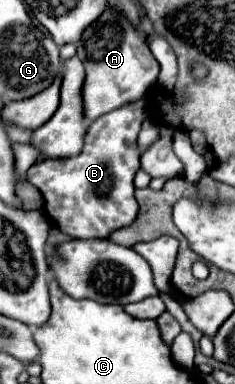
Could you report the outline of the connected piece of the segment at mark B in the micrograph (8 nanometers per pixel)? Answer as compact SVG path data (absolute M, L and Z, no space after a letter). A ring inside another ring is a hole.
M146 101L128 103L116 111L106 113L96 119L86 135L84 149L76 157L68 159L44 159L28 169L28 181L44 195L44 211L58 225L60 231L74 239L94 239L108 237L112 231L130 225L138 215L138 201L134 197L134 177L140 169L140 149L138 149L138 133L142 121L148 117Z

